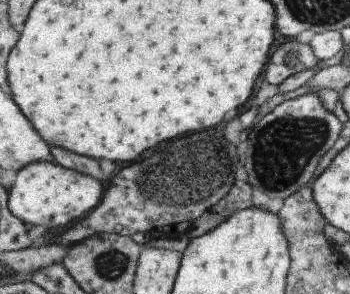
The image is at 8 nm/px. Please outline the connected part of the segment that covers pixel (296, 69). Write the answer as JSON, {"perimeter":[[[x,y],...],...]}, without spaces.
{"perimeter":[[[292,40],[282,44],[271,54],[271,61],[267,63],[265,78],[272,84],[281,85],[285,79],[291,79],[291,75],[297,75],[299,72],[319,66],[320,59],[318,55],[315,55],[311,42],[297,43],[296,40]]]}

